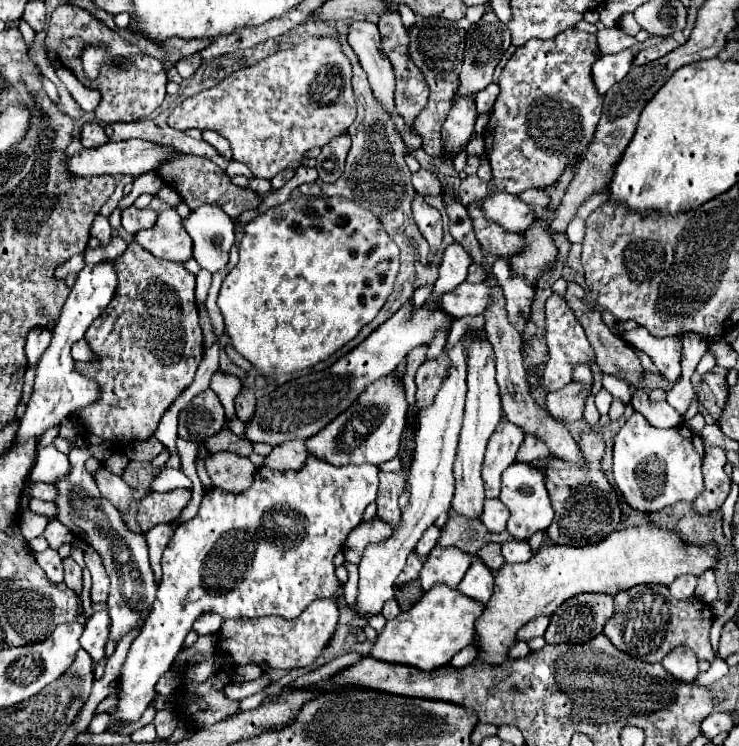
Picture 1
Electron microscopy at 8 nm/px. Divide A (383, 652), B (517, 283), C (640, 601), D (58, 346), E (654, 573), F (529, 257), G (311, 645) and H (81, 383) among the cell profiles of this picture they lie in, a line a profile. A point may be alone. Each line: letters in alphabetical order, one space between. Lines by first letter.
A
B
C
D H
E
F
G

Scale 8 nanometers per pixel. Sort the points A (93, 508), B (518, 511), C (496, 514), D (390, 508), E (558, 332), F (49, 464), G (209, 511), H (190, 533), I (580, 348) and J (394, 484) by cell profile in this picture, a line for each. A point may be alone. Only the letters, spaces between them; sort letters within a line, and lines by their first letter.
A
B
C
D J
E I
F
G H

